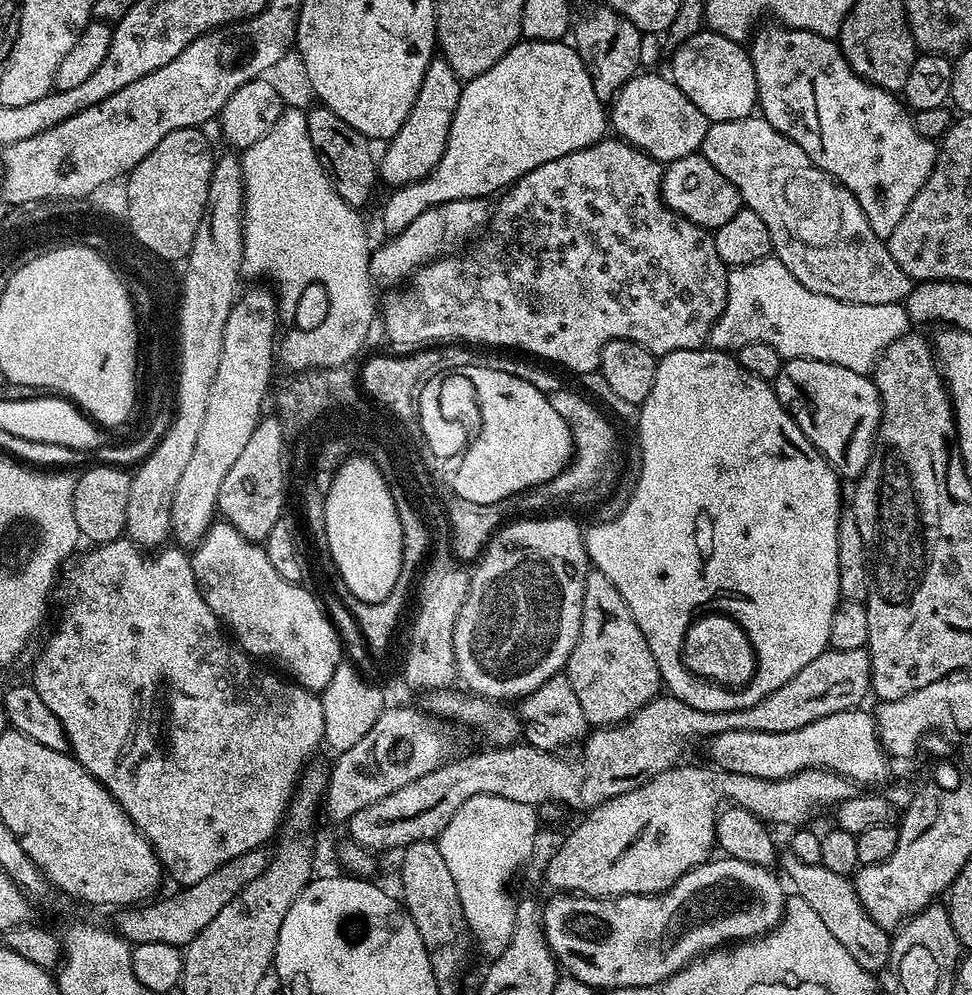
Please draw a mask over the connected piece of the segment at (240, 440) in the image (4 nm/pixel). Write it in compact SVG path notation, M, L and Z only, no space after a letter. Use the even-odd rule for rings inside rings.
M271 287L268 288L248 288L239 293L235 304L232 305L230 314L226 318L226 326L224 327L224 337L222 338L222 354L218 358L218 370L214 374L214 382L210 386L210 402L206 402L206 418L202 421L202 430L198 433L198 442L194 445L194 454L190 457L190 462L186 465L186 471L182 473L182 478L178 481L178 486L174 490L174 498L172 499L172 531L171 535L176 536L175 543L183 546L185 549L195 549L200 543L200 539L206 535L208 528L217 519L218 494L222 490L222 482L226 482L226 474L230 474L230 466L234 466L234 462L238 462L238 457L242 454L246 442L250 442L250 434L254 434L254 430L260 425L262 413L260 407L264 404L264 395L268 392L268 383L272 380L272 360L274 364L274 340L272 344L272 335L276 332L277 317L277 295Z

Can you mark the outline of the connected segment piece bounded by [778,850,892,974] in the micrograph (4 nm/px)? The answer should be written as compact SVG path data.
M790 850L779 857L778 864L779 867L784 867L786 880L788 875L787 883L796 887L795 895L801 896L818 913L818 918L822 918L824 925L830 929L830 934L842 942L842 946L854 957L854 962L862 966L864 972L880 974L883 968L885 971L889 967L888 955L892 949L889 933L878 926L874 918L870 918L858 898L855 883L849 877L834 874L821 864L802 862L802 858L796 858Z

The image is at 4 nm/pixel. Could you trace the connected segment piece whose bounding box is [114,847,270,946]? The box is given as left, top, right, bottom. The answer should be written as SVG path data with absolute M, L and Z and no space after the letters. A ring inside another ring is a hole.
M267 847L246 850L246 854L238 854L238 858L230 858L214 874L206 874L202 882L187 885L177 896L164 900L161 904L149 903L147 906L124 906L116 916L115 931L119 932L129 944L135 946L142 942L166 942L177 946L186 946L210 921L226 906L226 902L238 895L254 878L258 878L268 869L270 852Z

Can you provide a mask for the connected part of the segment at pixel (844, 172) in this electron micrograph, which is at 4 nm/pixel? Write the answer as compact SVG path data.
M761 27L750 40L759 115L770 122L774 130L786 134L790 142L802 146L814 166L849 188L862 206L874 234L887 242L898 222L902 222L902 214L906 214L910 202L914 202L914 194L918 194L926 178L930 178L936 165L937 145L914 130L909 109L897 93L866 82L852 69L835 39L797 28L772 27L776 28Z

